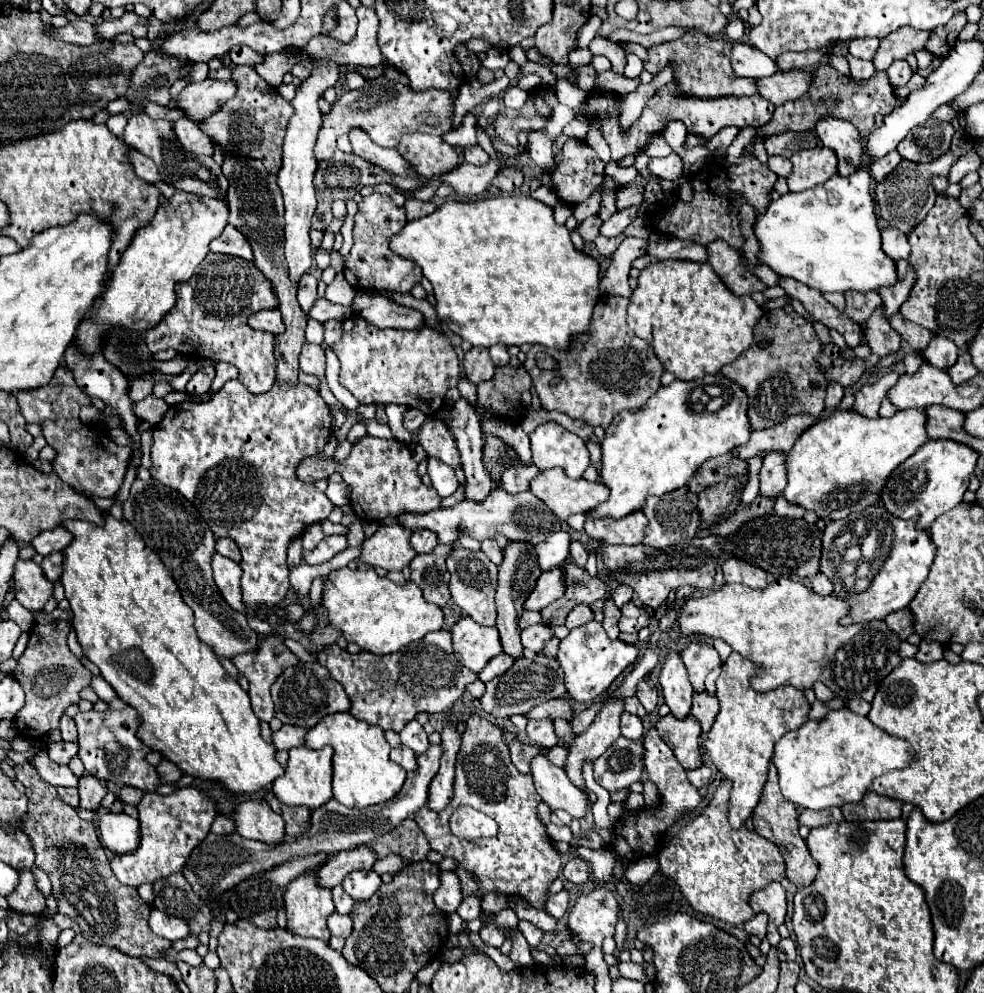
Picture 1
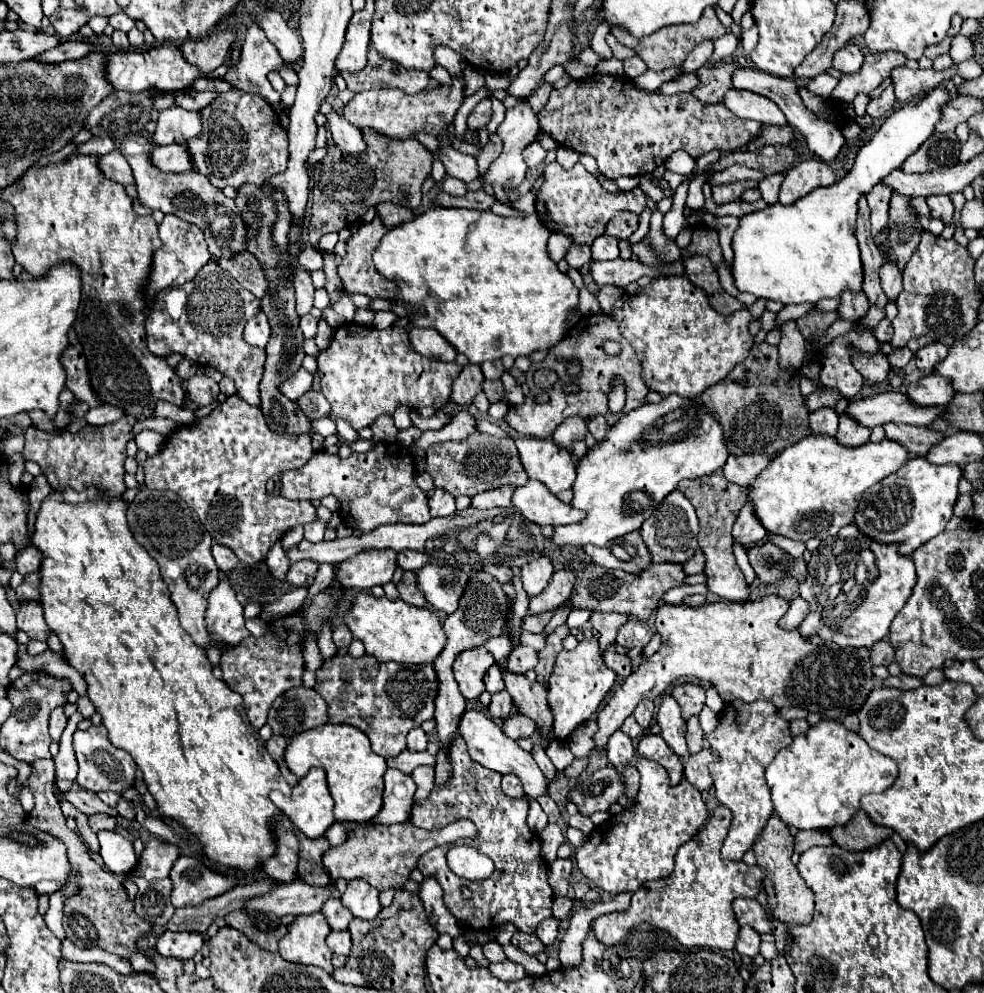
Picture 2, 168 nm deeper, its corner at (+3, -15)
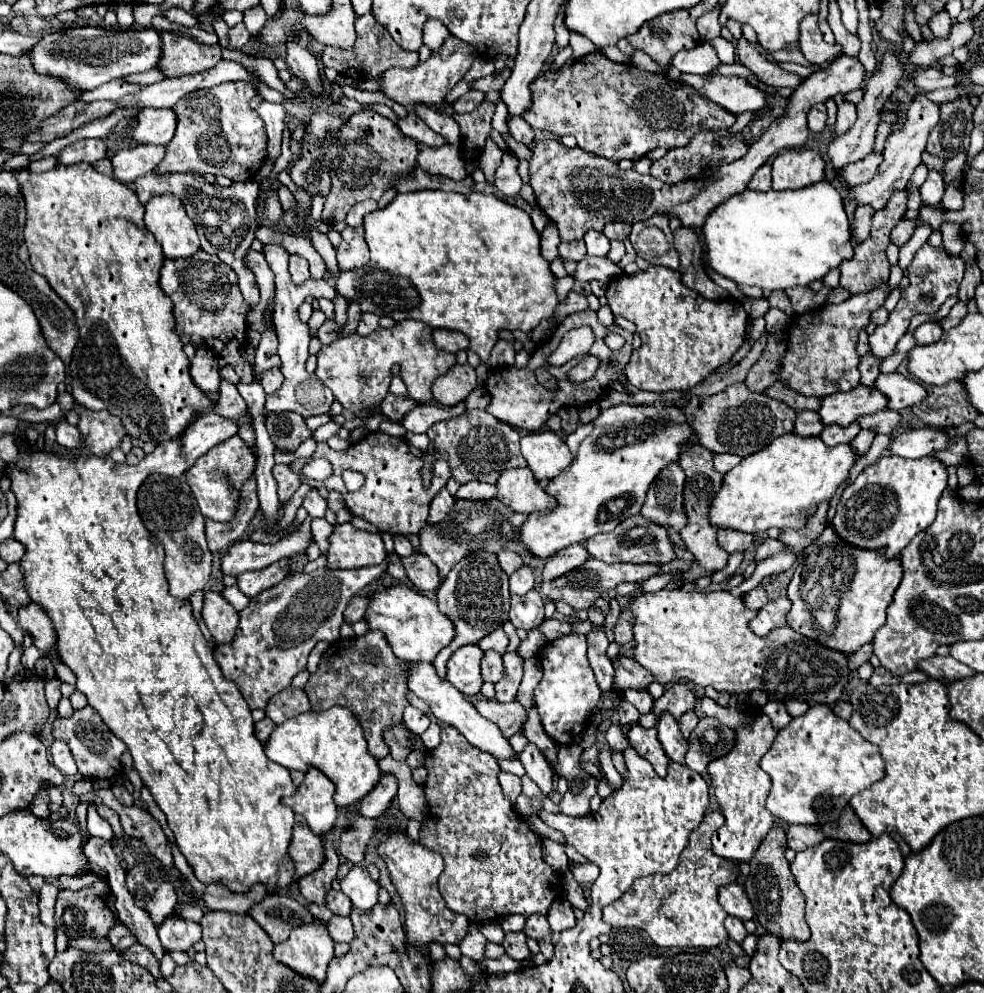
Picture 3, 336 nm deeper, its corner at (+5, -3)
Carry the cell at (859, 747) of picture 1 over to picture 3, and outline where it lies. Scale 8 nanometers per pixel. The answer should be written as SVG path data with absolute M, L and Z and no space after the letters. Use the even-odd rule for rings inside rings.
M813 705L805 715L795 717L775 737L773 747L761 759L761 769L773 779L767 809L775 819L799 825L823 825L837 821L849 799L885 775L885 761L879 747L851 729L827 705Z

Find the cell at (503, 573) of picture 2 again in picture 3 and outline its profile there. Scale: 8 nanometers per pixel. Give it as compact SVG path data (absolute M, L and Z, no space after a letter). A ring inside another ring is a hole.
M499 551L497 557L499 557L499 563L501 563L501 569L503 569L507 575L511 575L513 571L517 571L517 569L523 565L521 557L519 557L517 553L513 553L513 551Z

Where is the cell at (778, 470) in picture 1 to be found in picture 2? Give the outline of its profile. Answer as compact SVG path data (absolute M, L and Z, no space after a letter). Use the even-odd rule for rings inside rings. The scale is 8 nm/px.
M751 501L745 503L733 527L733 539L743 545L751 545L765 535L767 535L767 529L759 525L759 519L755 519L755 507L751 507Z

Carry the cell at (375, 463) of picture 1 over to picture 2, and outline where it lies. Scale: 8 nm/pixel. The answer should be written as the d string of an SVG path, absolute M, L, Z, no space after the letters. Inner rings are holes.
M379 443L367 453L353 453L347 459L341 459L339 455L329 455L325 451L315 453L301 469L285 471L281 475L281 495L287 499L323 499L325 495L335 495L341 503L341 519L347 527L369 533L379 525L387 523L427 523L431 519L427 495L417 487L415 483L415 469L413 469L413 455L407 447L399 443Z

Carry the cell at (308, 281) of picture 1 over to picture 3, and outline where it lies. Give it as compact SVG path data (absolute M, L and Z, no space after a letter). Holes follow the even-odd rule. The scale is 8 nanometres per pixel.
M291 255L289 257L289 273L293 283L303 283L309 279L309 267L307 261L301 255Z

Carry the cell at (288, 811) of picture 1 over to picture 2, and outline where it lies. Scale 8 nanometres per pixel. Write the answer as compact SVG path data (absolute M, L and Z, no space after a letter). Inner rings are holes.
M293 831L295 837L299 839L299 875L305 883L309 885L319 885L325 887L331 883L331 879L327 877L323 863L321 863L321 855L329 849L327 839L319 837L319 839L307 839L301 831Z

